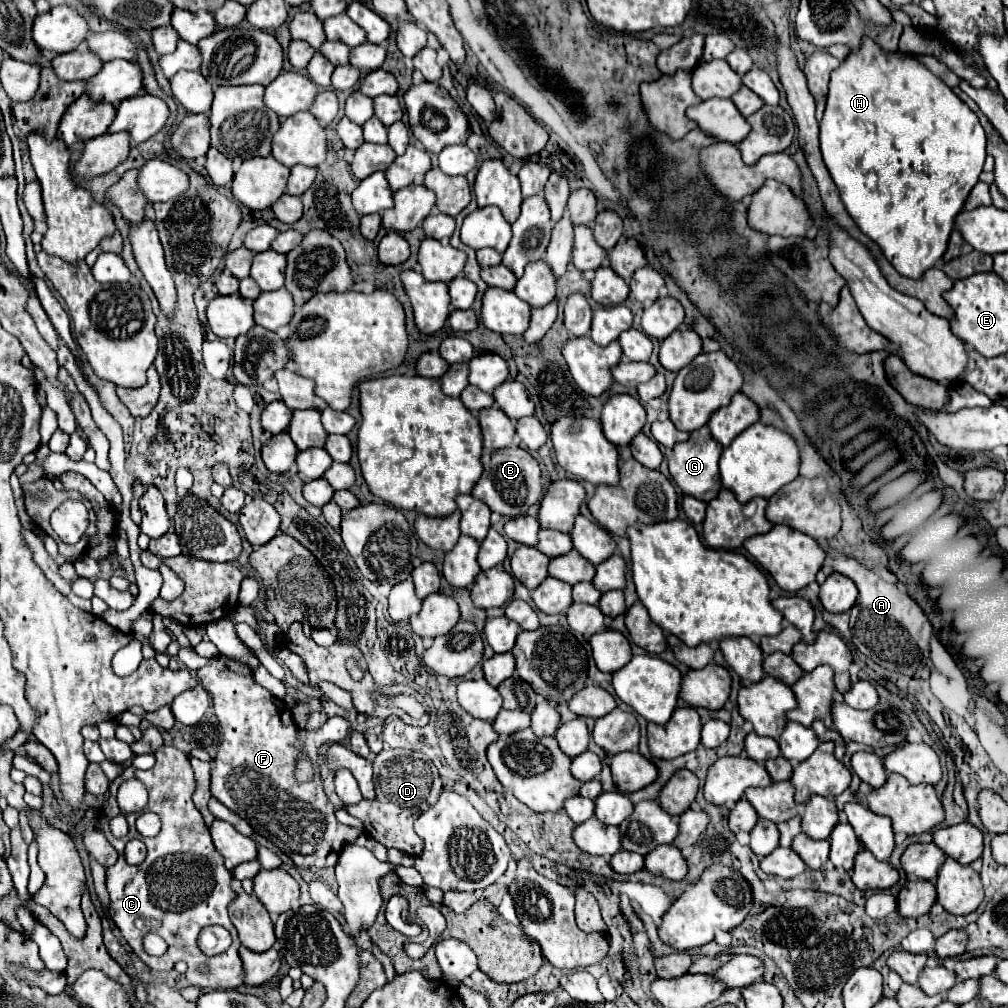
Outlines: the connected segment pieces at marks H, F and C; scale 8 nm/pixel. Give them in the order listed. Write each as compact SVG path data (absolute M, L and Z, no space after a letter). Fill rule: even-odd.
M863 39L863 47L851 51L845 61L831 71L831 81L829 81L829 95L827 95L827 107L825 115L821 119L821 151L823 151L823 161L841 193L841 201L845 203L849 215L853 221L859 225L859 229L871 237L887 257L887 261L905 277L919 279L929 267L933 267L945 253L949 233L953 229L953 221L957 213L961 211L969 191L973 185L979 181L979 175L983 171L985 163L985 131L977 119L977 115L937 77L933 75L921 61L915 59L911 53L901 53L901 51L883 51L877 47L877 43L871 43L869 39Z
M225 655L209 659L209 663L197 671L197 677L213 697L215 715L225 735L211 769L213 797L277 845L297 867L335 867L343 845L353 843L361 831L341 825L335 819L335 809L321 785L317 753L325 741L347 739L349 721L331 717L317 731L299 731L285 701L259 687L245 663L227 659ZM301 751L309 755L317 771L315 779L303 785L293 777ZM263 781L269 781L269 787L265 787Z
M163 745L159 751L155 751L155 765L149 769L149 771L139 771L135 767L125 767L125 771L111 783L111 791L109 791L109 797L107 797L107 805L103 811L99 811L99 829L103 831L103 835L107 837L107 841L117 849L119 857L117 863L113 867L107 869L107 891L109 891L109 915L113 919L113 923L119 927L121 935L125 937L125 941L131 945L131 949L135 951L135 955L153 971L169 971L173 969L173 965L177 961L185 961L189 965L187 969L187 981L189 985L195 985L199 989L239 989L243 985L243 965L241 965L241 959L239 959L239 937L237 937L237 931L235 927L231 925L229 921L229 915L227 915L227 905L229 901L235 897L229 883L231 883L231 871L225 869L223 865L223 857L219 855L219 851L215 849L213 841L211 841L211 835L209 835L209 829L201 817L201 813L195 809L193 801L191 801L191 795L195 791L195 779L193 779L193 769L189 765L189 755L179 751L177 747L169 747L169 745ZM125 779L141 779L147 789L149 789L149 803L145 807L145 811L153 811L161 817L161 833L153 839L149 837L143 837L139 835L139 831L135 829L135 819L137 819L137 813L129 813L127 815L127 823L129 823L129 835L123 837L123 839L115 839L109 831L109 819L119 815L119 807L115 803L115 793L117 793L117 787L121 785L121 781ZM129 839L141 839L145 845L147 845L147 859L141 863L141 865L127 865L125 859L123 859L123 847ZM207 925L221 925L225 927L231 937L233 937L233 943L231 947L221 953L221 955L215 955L215 957L207 957L203 955L203 951L197 947L197 935L203 927ZM147 933L157 933L161 939L165 939L165 943L169 945L167 953L161 955L161 957L153 957L153 955L147 955L145 949L143 949L143 937ZM201 967L207 967L207 973L199 971Z

